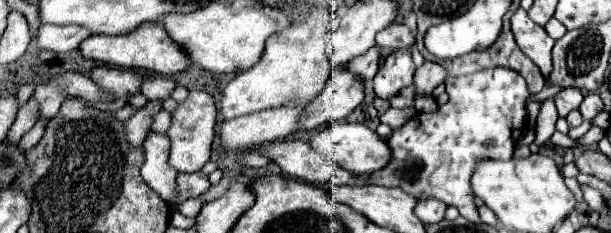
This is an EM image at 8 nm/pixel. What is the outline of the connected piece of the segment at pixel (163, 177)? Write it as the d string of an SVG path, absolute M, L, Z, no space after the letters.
M148 131L142 149L144 149L144 163L140 169L142 179L146 181L146 185L158 191L158 195L162 195L168 205L174 205L178 171L174 171L168 165L170 139L156 131Z

